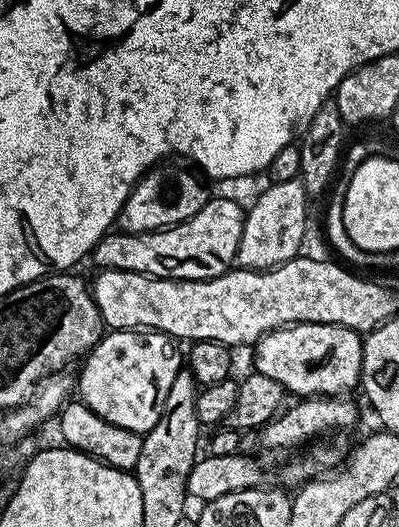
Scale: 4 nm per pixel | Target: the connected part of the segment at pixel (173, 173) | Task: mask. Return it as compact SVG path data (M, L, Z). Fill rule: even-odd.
M168 165L153 167L134 185L130 197L120 210L118 227L123 234L141 235L147 231L163 231L165 227L185 223L194 217L194 213L198 213L198 209L202 209L202 205L208 203L210 192L204 188L205 180L195 170L192 172L184 167L164 166Z

